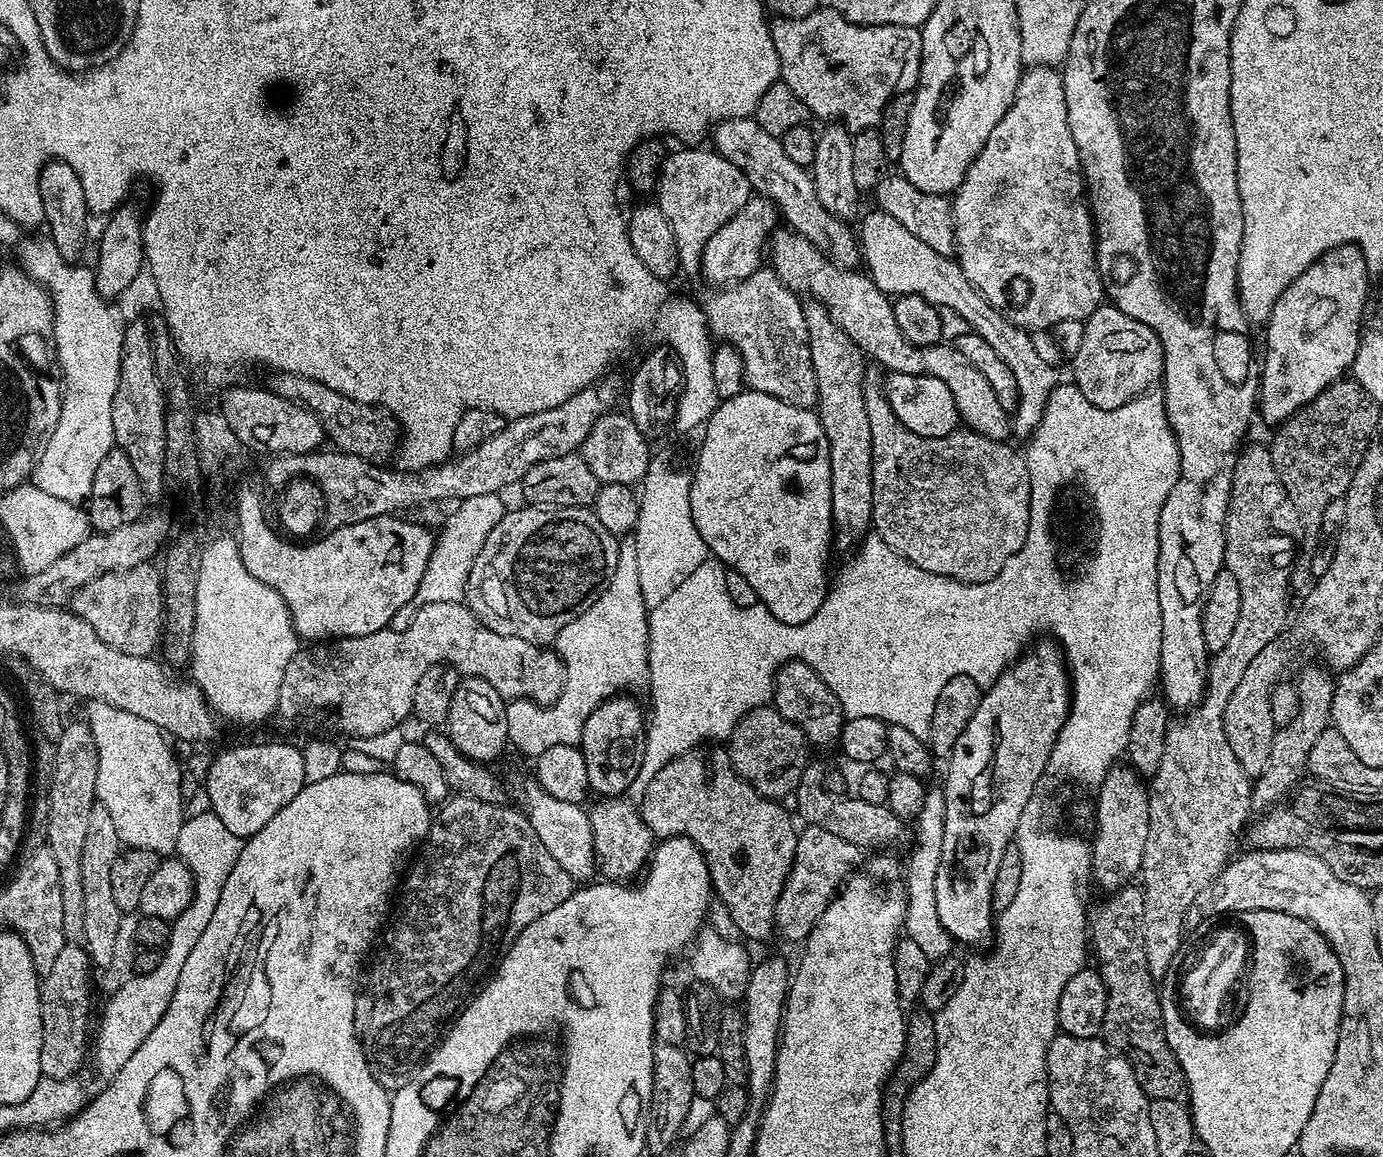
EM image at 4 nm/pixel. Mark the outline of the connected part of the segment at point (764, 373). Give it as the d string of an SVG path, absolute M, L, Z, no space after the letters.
M761 266L744 281L712 293L702 307L707 331L712 331L717 341L736 348L744 367L744 384L755 393L765 392L799 408L815 409L818 382L814 378L801 297L788 289L768 266Z

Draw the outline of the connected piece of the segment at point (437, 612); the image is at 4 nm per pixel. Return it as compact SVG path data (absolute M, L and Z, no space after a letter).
M430 602L417 607L414 614L414 622L410 622L410 626L401 632L394 631L391 626L383 628L381 632L374 634L366 634L358 638L341 638L331 642L316 642L311 646L301 647L294 654L294 658L290 658L290 666L286 666L286 674L282 674L282 682L280 683L280 699L275 701L274 708L284 720L296 720L303 712L316 712L319 708L333 708L336 711L336 720L340 723L340 728L344 732L349 732L349 737L368 736L380 734L384 730L390 730L398 724L396 716L408 716L412 710L412 699L414 698L414 686L418 686L418 678L422 678L422 674L426 674L426 670L435 664L448 664L452 668L460 671L461 677L477 676L478 678L486 678L486 682L490 682L490 686L494 686L494 690L500 695L504 701L510 700L532 700L541 706L550 706L562 694L564 683L566 682L566 666L564 660L560 657L560 653L548 646L539 644L531 644L530 642L522 642L522 638L510 638L506 634L498 634L494 630L490 630L472 613L472 609L464 602Z

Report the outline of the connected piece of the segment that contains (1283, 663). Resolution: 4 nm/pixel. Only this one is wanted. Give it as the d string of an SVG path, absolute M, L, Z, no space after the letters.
M1280 640L1270 642L1262 654L1257 654L1251 660L1226 706L1226 738L1230 742L1230 750L1234 750L1234 758L1242 762L1242 770L1246 770L1250 778L1258 777L1262 770L1266 770L1266 758L1270 758L1272 739L1278 727L1272 717L1270 693L1275 685L1281 683L1283 676L1280 675L1288 668L1288 652L1281 646Z

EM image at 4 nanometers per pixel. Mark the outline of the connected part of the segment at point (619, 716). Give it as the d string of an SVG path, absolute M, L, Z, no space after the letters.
M617 694L611 700L602 701L582 726L578 747L586 758L588 787L600 798L623 797L630 782L638 778L638 766L642 766L646 746L646 712L630 697L628 694Z

